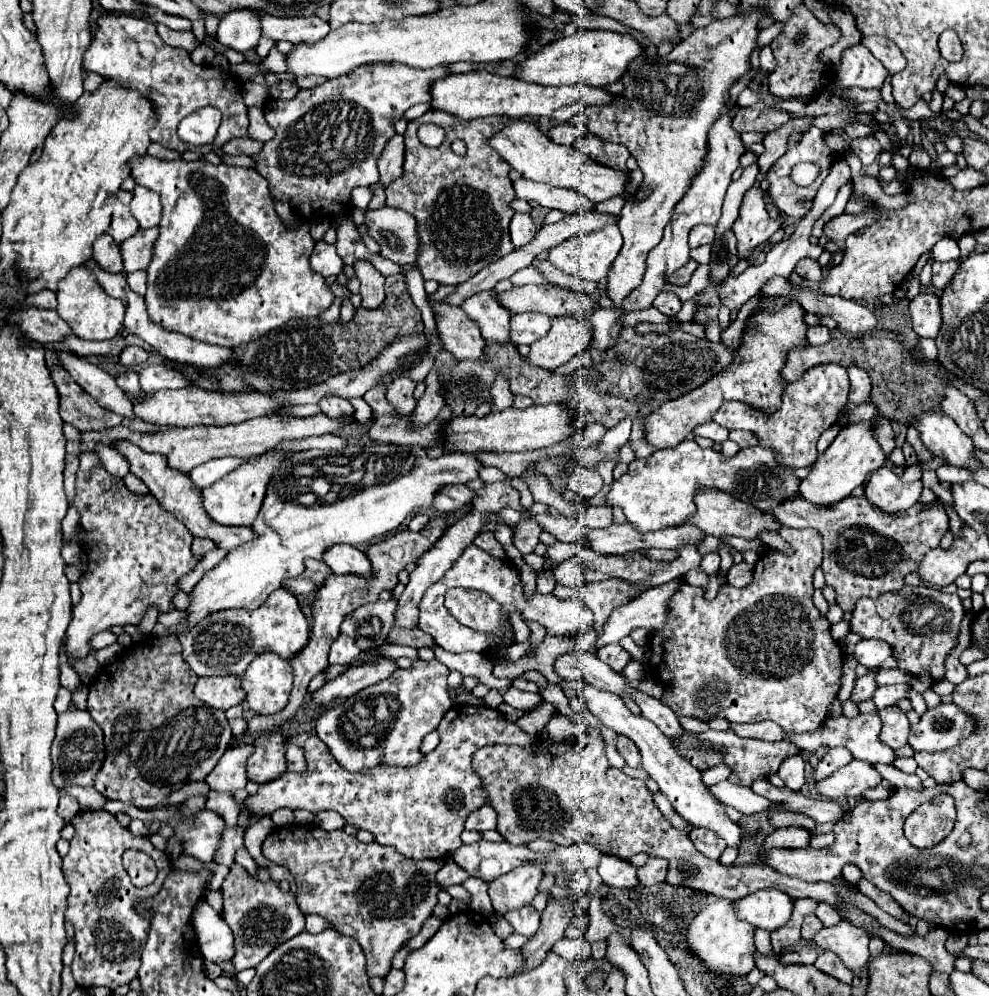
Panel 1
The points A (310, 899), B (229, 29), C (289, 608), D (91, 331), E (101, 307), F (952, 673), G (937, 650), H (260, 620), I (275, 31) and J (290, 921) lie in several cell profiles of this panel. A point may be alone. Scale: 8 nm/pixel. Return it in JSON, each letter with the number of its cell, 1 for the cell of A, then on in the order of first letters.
{"A":1,"B":2,"C":3,"D":4,"E":4,"F":5,"G":6,"H":3,"I":7,"J":8}

